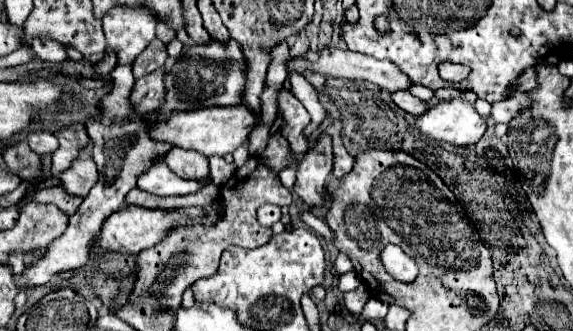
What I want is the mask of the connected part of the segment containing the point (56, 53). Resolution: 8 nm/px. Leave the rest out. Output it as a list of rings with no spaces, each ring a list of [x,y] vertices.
[[[31,39],[31,49],[35,55],[43,61],[53,61],[53,63],[63,63],[67,59],[65,47],[61,43],[53,43],[53,39]]]

